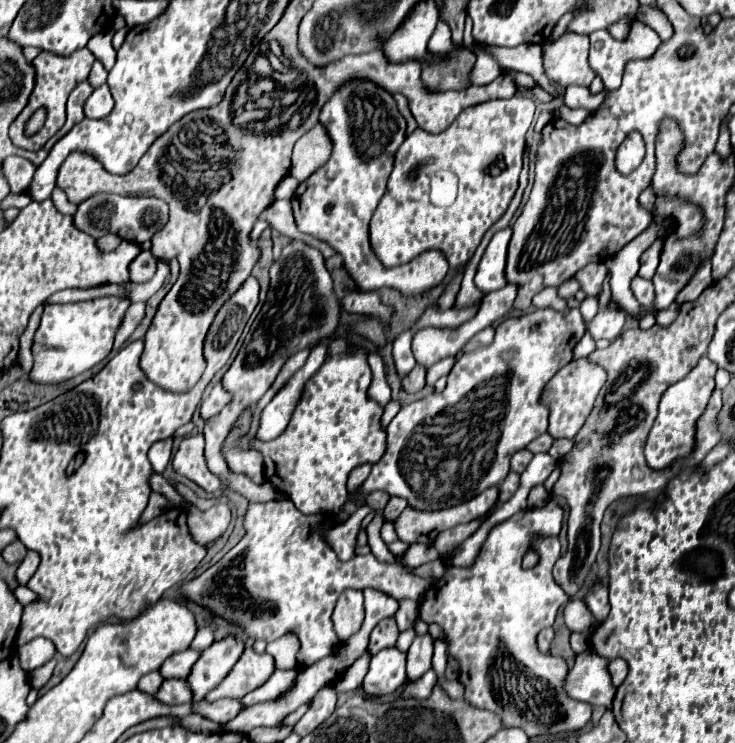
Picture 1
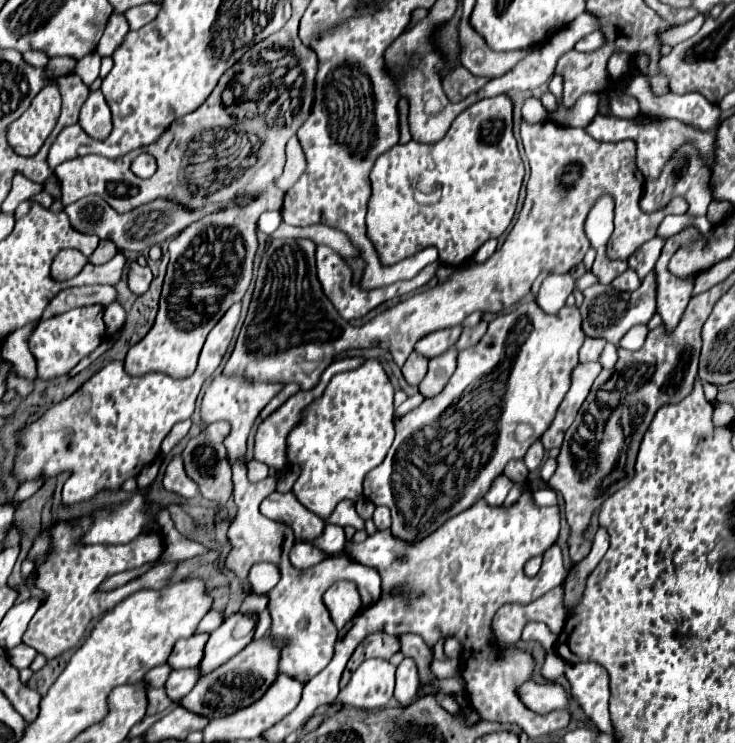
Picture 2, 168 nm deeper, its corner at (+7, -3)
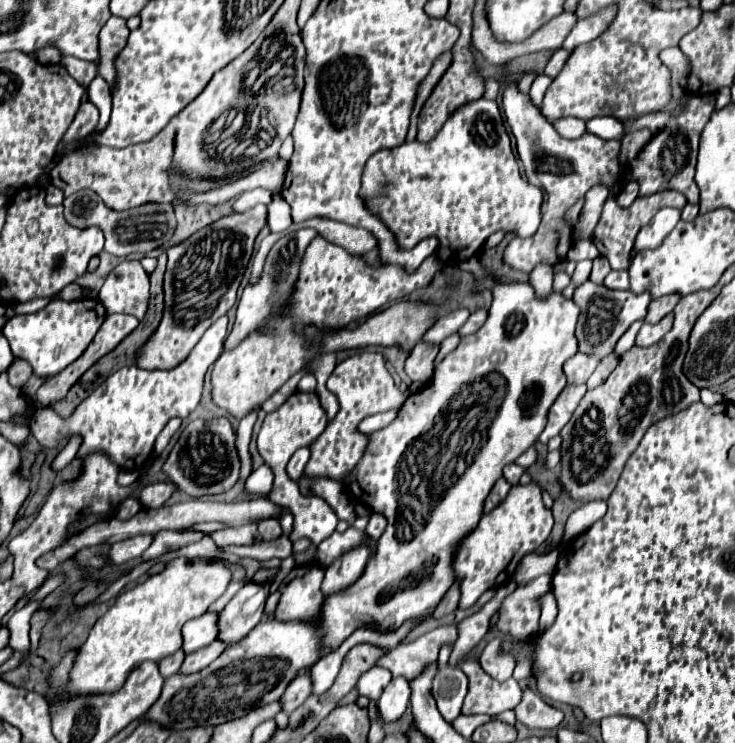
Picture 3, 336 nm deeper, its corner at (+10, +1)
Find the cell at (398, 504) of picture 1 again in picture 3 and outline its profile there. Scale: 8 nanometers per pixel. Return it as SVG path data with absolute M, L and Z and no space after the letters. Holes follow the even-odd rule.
M370 513L370 521L368 521L368 527L366 527L366 533L370 535L372 541L378 541L380 535L384 533L384 527L386 527L386 517L382 517L380 513Z

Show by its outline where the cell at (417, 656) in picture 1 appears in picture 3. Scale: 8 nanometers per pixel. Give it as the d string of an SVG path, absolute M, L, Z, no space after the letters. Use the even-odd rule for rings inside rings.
M396 677L378 699L378 709L386 721L396 721L408 707L410 683L406 677Z

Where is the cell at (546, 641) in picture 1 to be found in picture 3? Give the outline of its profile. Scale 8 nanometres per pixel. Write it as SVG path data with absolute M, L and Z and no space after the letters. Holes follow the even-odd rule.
M542 575L526 585L518 585L498 609L498 631L514 639L530 639L538 633L538 597L550 589L550 575Z

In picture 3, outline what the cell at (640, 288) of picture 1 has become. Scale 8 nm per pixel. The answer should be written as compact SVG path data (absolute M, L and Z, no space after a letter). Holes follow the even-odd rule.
M610 271L604 279L604 285L610 289L628 289L630 275L628 275L628 271Z

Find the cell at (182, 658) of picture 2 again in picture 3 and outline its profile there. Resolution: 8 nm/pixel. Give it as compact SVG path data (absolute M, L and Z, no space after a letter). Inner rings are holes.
M204 613L202 617L188 621L182 627L182 637L184 637L182 651L188 655L188 653L198 651L200 647L210 645L216 639L216 633L218 633L216 621L218 621L216 613Z

